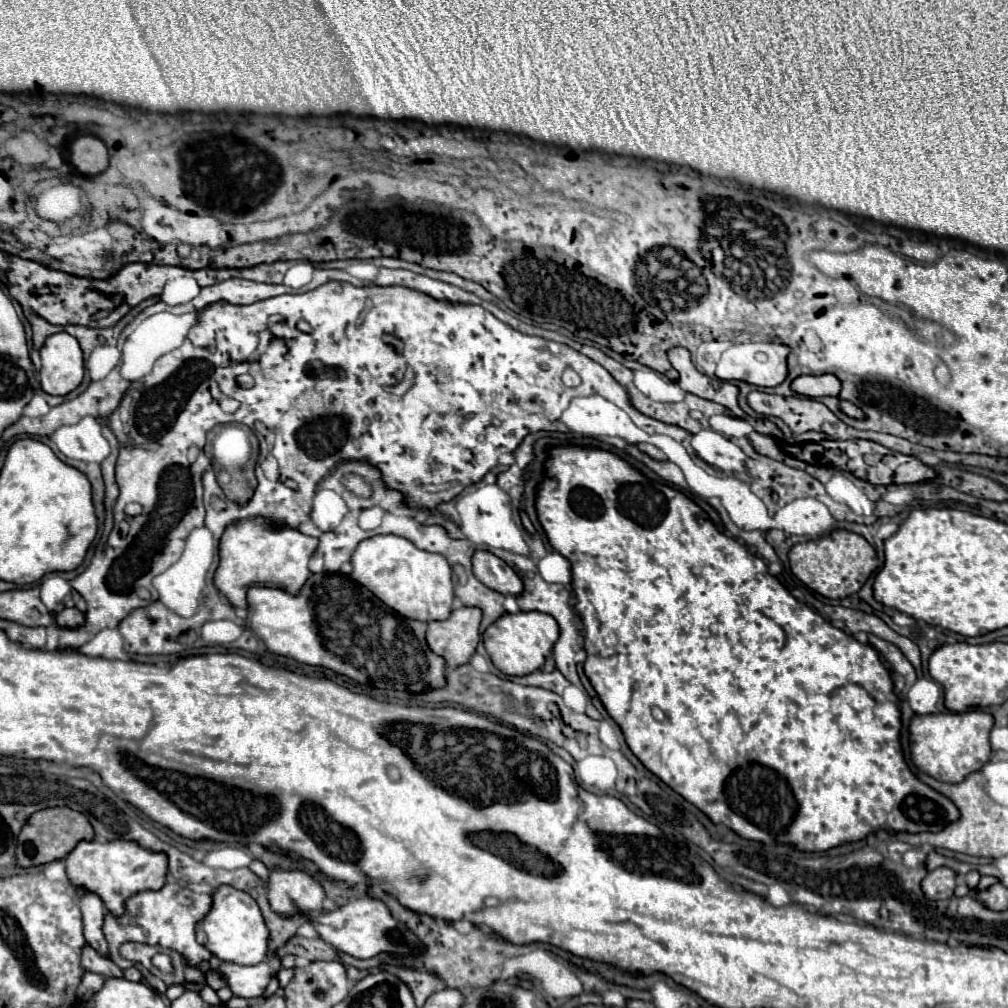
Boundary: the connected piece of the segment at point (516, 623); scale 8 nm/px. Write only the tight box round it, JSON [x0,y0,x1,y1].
[483,612,559,676]

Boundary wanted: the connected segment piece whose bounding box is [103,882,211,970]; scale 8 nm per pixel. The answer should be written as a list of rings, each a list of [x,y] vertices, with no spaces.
[[[167,882],[161,890],[143,890],[127,898],[125,914],[113,916],[111,912],[105,914],[103,934],[109,944],[111,960],[121,968],[133,966],[133,962],[121,958],[119,946],[123,942],[143,942],[143,944],[159,944],[163,948],[177,950],[187,958],[191,966],[199,964],[201,960],[209,960],[211,952],[195,940],[195,924],[211,910],[211,896],[209,894],[195,894],[189,888],[183,888],[175,882]]]

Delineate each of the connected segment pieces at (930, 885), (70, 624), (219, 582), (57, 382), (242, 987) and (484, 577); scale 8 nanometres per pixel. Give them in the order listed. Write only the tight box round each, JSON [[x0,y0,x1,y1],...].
[[923,868,957,898],[57,608,85,628],[213,516,319,608],[39,332,83,396],[219,956,281,996],[471,550,523,594]]

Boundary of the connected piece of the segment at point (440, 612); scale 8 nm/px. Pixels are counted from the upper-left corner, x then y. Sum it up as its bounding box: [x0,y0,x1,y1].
[351,534,453,622]

